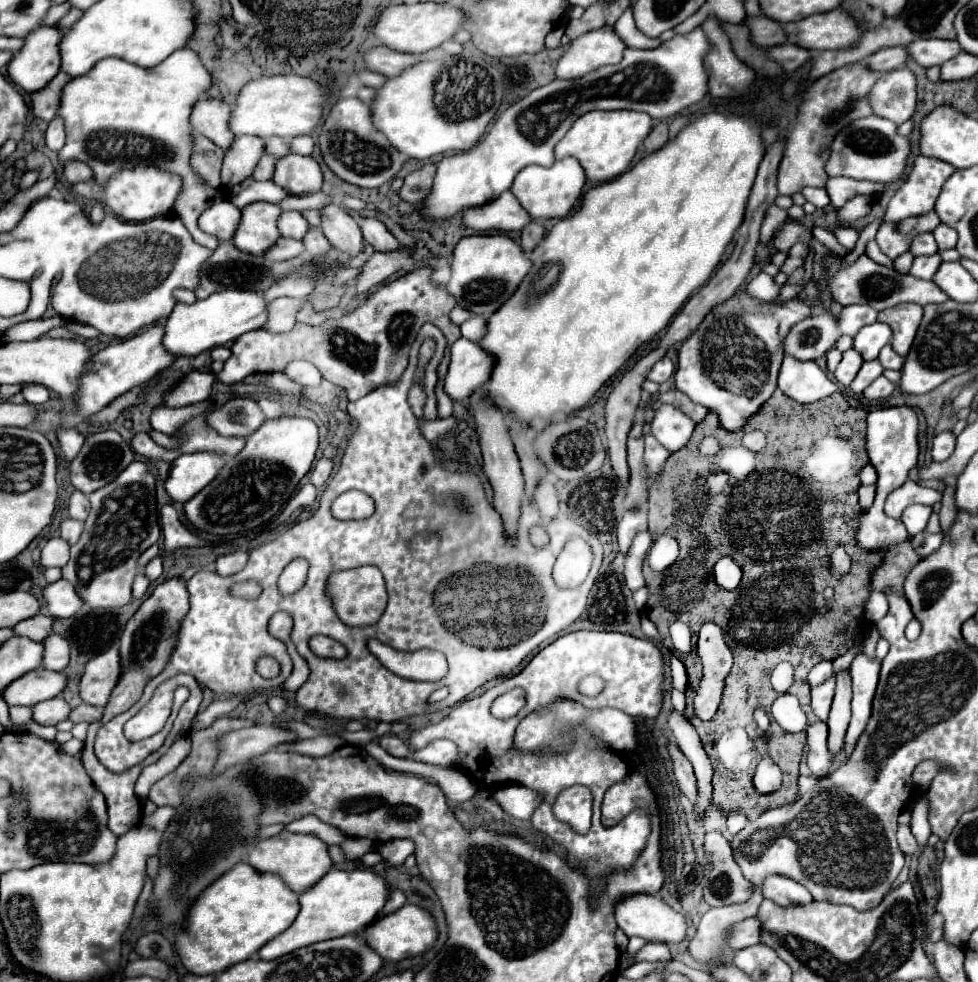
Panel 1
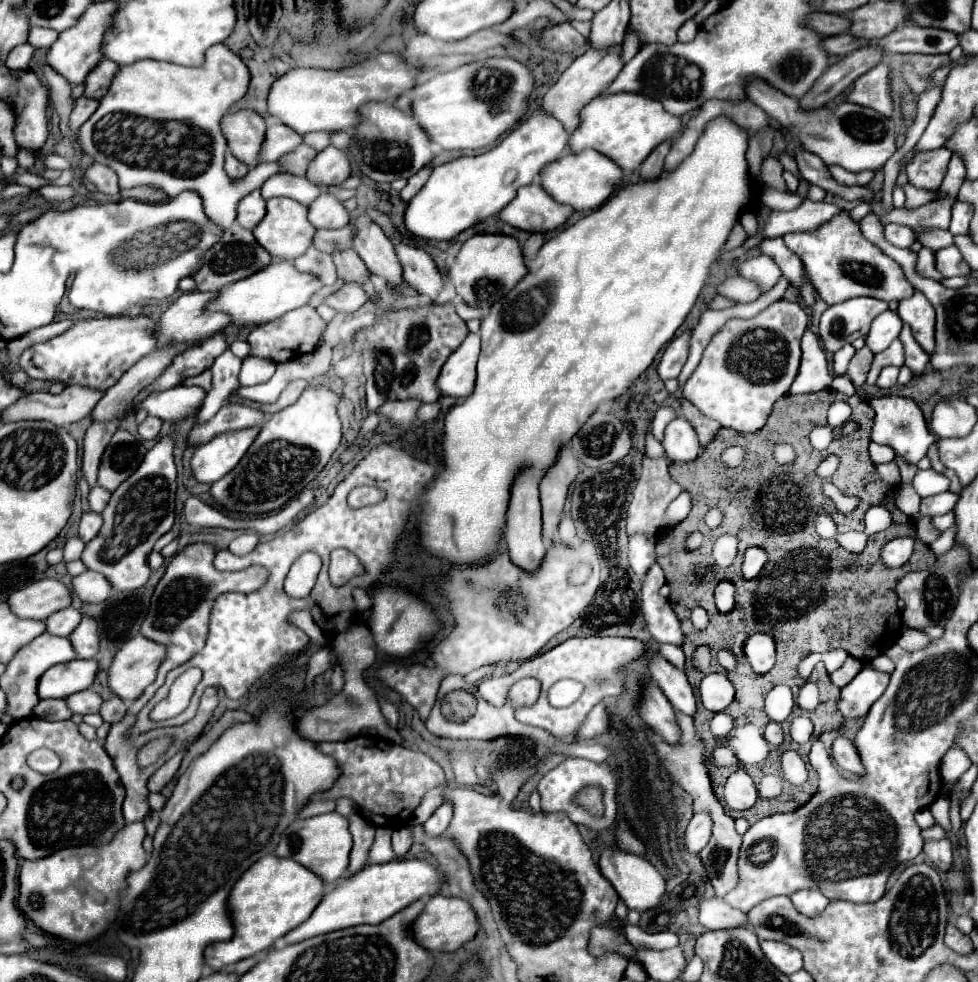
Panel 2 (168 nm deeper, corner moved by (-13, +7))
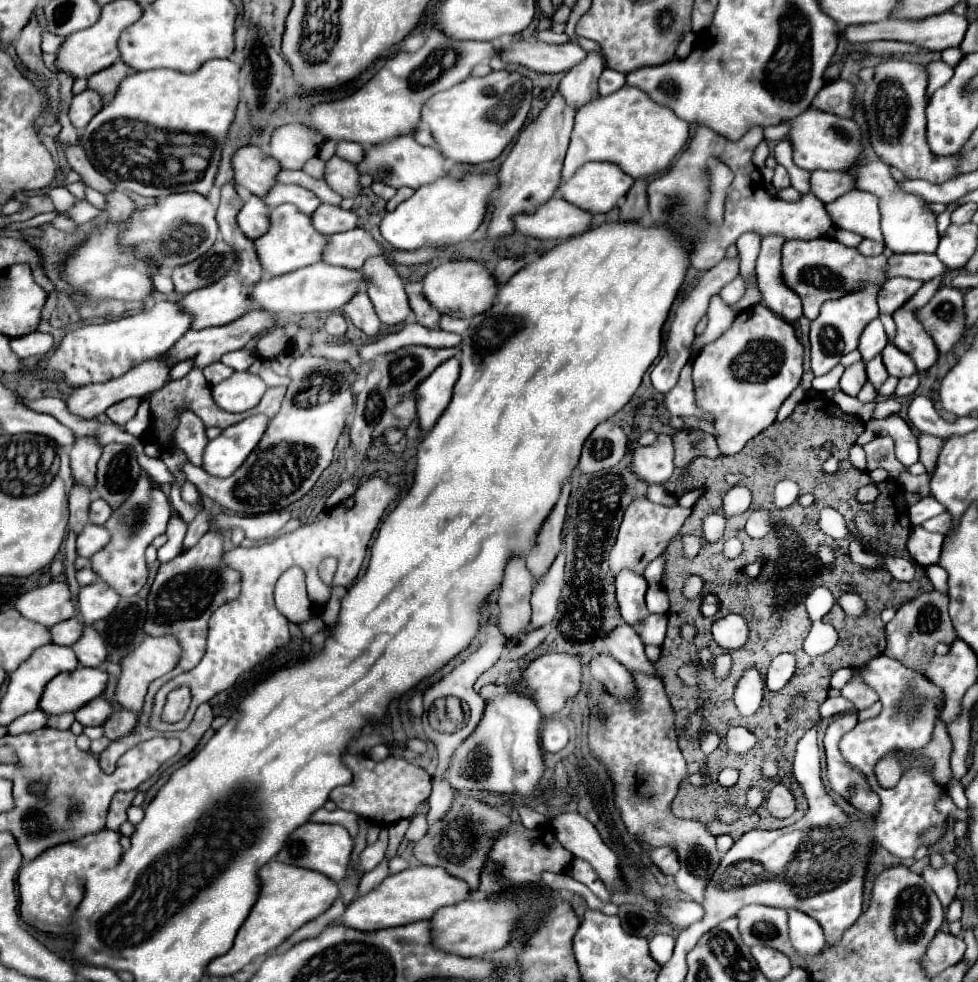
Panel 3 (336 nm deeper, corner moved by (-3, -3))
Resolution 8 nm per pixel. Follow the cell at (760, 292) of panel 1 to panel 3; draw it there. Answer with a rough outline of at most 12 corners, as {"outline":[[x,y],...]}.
{"outline":[[719,296],[709,300],[707,330],[693,350],[713,342],[735,322],[739,312]]}

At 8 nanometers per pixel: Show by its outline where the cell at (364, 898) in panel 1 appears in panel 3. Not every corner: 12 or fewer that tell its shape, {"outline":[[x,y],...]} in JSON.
{"outline":[[441,868],[391,874],[337,922],[373,932],[429,920],[469,886]]}

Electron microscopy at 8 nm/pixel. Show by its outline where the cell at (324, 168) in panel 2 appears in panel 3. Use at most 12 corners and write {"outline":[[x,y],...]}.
{"outline":[[327,160],[323,180],[343,198],[361,192],[355,164]]}

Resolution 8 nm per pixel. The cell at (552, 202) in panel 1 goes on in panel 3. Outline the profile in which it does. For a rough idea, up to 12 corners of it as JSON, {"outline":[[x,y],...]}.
{"outline":[[587,162],[557,194],[581,210],[609,212],[633,178]]}

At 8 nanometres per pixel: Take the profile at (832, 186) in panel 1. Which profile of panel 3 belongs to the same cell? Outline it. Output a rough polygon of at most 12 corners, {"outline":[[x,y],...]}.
{"outline":[[811,172],[811,192],[829,204],[855,188],[851,174]]}

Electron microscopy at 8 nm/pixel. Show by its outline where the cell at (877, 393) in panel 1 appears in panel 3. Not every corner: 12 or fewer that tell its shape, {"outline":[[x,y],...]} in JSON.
{"outline":[[879,358],[865,364],[867,378],[875,386],[887,380],[887,370]]}

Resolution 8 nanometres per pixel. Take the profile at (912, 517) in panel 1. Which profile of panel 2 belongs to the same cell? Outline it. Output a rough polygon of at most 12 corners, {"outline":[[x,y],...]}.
{"outline":[[941,492],[921,500],[927,516],[947,514],[959,494]]}

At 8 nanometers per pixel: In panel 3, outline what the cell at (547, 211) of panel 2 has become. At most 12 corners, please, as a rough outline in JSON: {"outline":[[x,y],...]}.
{"outline":[[551,198],[513,224],[523,236],[565,240],[589,228],[591,214]]}

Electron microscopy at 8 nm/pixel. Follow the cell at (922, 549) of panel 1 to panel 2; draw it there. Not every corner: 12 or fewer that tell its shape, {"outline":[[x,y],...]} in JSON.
{"outline":[[953,510],[935,516],[933,526],[945,532],[955,522]]}

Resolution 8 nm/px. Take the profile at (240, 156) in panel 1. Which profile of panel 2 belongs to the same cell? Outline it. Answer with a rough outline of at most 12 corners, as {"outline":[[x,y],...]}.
{"outline":[[271,124],[261,162],[275,162],[293,152],[303,136],[285,124]]}

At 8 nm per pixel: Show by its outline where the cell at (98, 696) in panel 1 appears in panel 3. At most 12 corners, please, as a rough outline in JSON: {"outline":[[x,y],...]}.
{"outline":[[145,638],[121,660],[115,700],[139,712],[147,686],[173,670],[175,638]]}

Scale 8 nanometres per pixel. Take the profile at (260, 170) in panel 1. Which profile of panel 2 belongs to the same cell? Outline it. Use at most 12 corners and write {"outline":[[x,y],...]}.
{"outline":[[301,144],[295,152],[279,162],[287,164],[287,172],[305,176],[307,164],[317,150]]}

